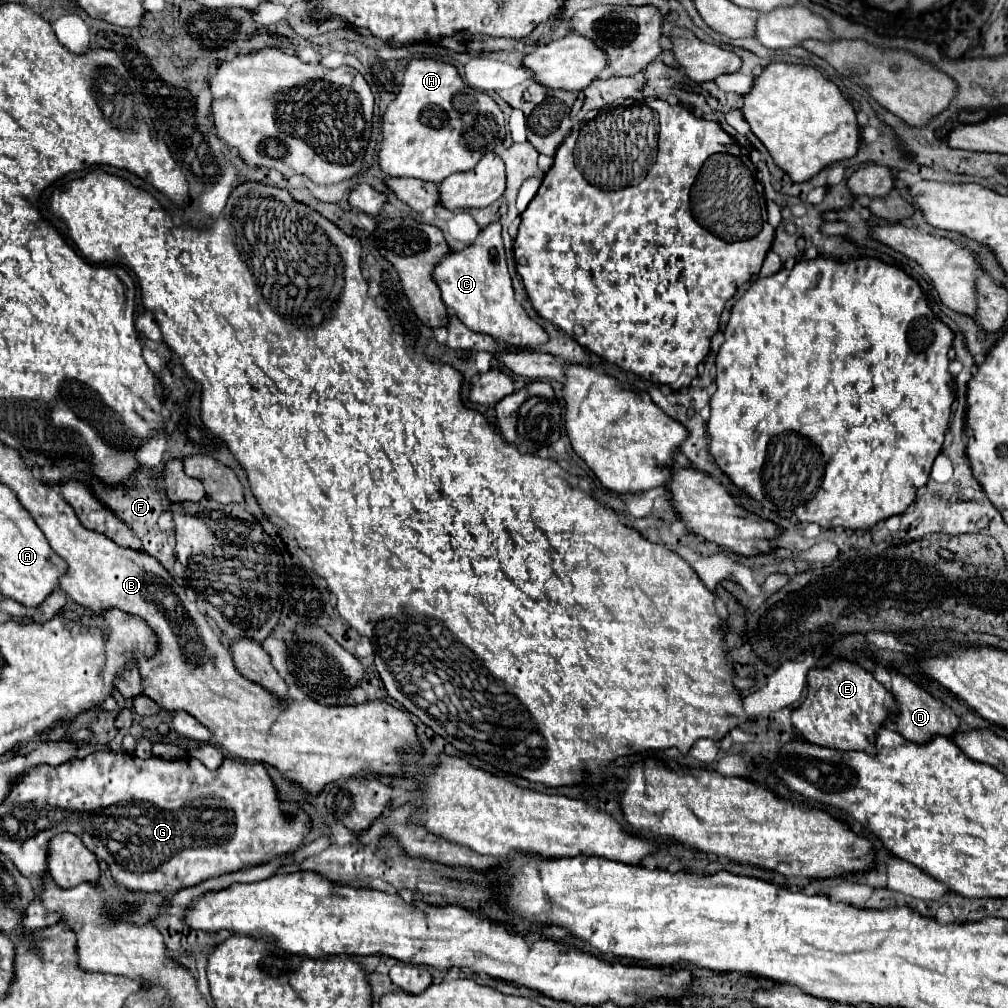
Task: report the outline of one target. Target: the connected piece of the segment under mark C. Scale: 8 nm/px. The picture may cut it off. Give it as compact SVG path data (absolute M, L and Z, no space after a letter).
M501 223L483 227L477 239L461 251L449 251L433 269L433 279L441 289L445 305L473 331L487 333L499 343L513 347L537 347L545 343L547 333L525 313L515 299L511 277L505 263L505 249L501 241Z

